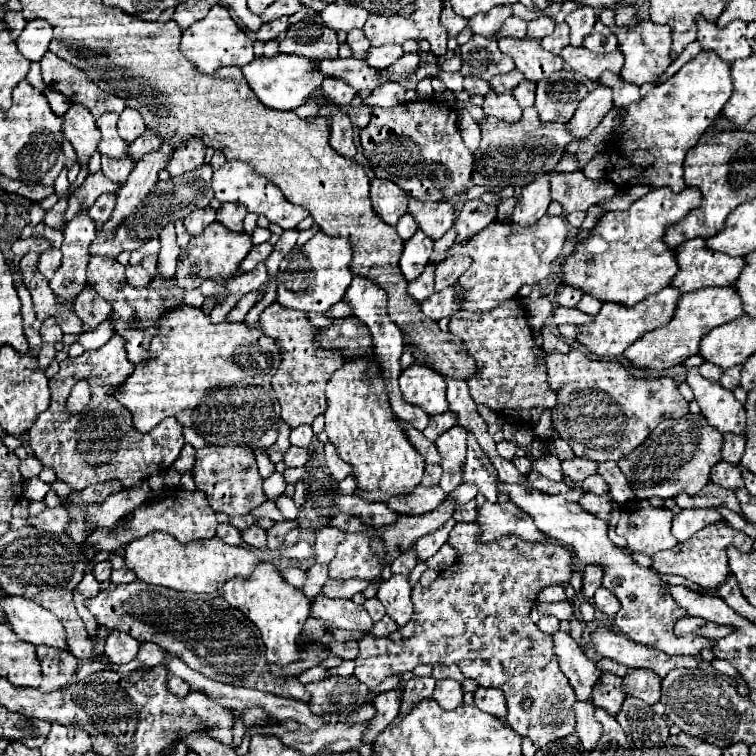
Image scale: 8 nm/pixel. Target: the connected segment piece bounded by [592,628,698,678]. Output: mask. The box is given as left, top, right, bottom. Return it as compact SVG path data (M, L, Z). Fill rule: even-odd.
M598 628L592 634L592 646L598 654L610 660L628 668L648 668L660 678L666 678L666 674L676 668L698 668L698 660L694 656L668 656L656 648L640 646L630 638L624 638L624 634L616 634L608 628Z

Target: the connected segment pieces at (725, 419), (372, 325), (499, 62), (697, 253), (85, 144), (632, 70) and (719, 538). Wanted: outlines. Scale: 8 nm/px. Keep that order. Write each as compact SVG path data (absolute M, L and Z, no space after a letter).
M698 368L688 370L686 382L692 388L702 416L710 426L714 426L722 434L732 432L746 436L746 410L730 390L722 388L718 382L700 378Z
M354 276L352 280L352 286L348 288L348 294L344 296L344 302L348 302L354 310L354 316L368 326L370 334L372 334L372 342L374 342L374 352L376 352L376 360L380 362L380 372L382 372L382 378L384 378L384 384L386 384L386 392L388 392L388 398L390 398L390 406L394 410L394 414L402 420L408 420L412 422L412 426L416 430L424 430L430 422L430 414L424 412L422 408L418 406L412 406L408 404L402 394L400 394L400 388L398 388L398 378L400 378L400 356L404 352L404 338L402 338L402 332L396 324L392 324L392 320L388 318L386 314L386 300L388 296L384 294L384 290L380 290L374 282L368 282L366 278L360 278L360 276Z
M472 36L460 46L462 52L462 76L472 74L474 78L490 80L496 74L506 74L514 70L512 58L500 52L498 44L484 36Z
M702 238L682 242L674 254L678 272L670 286L678 288L680 292L696 292L708 286L730 286L744 266L742 258L732 258L724 252L706 248Z
M72 104L64 116L64 132L62 134L72 142L78 162L84 170L100 142L100 132L96 130L92 114L88 114L88 110L84 110L84 106Z
M604 8L600 12L600 20L616 34L618 38L618 50L624 54L624 66L622 66L622 78L632 82L632 84L646 84L646 82L652 82L652 84L658 84L658 78L666 72L666 68L670 66L670 46L672 46L672 32L668 30L668 26L658 26L658 24L652 24L648 20L640 20L638 18L638 24L628 28L628 26L616 26L614 22L614 16L616 12L610 10L610 8Z
M718 522L718 524L706 526L704 530L696 532L690 540L680 542L678 546L674 546L670 550L662 550L662 552L654 554L652 556L652 568L656 572L684 576L684 578L700 584L704 590L714 590L714 588L718 588L730 576L728 562L726 562L726 548L730 544L734 544L740 552L750 552L754 542L744 532L738 532L738 530L730 528L728 522Z

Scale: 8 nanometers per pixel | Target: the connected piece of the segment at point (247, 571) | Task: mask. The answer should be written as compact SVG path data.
M152 532L144 538L132 540L126 546L126 564L136 572L138 580L180 592L204 592L210 596L218 596L220 588L236 576L248 578L258 562L258 556L254 556L250 548L228 546L218 538L190 542L188 546L184 546L166 532Z

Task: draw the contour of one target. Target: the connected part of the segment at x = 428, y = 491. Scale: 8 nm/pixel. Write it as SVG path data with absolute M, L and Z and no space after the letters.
M418 486L412 494L408 494L408 498L394 498L392 502L388 502L388 506L398 514L422 516L422 514L432 512L446 498L448 496L440 490L440 486L432 486L432 488Z

